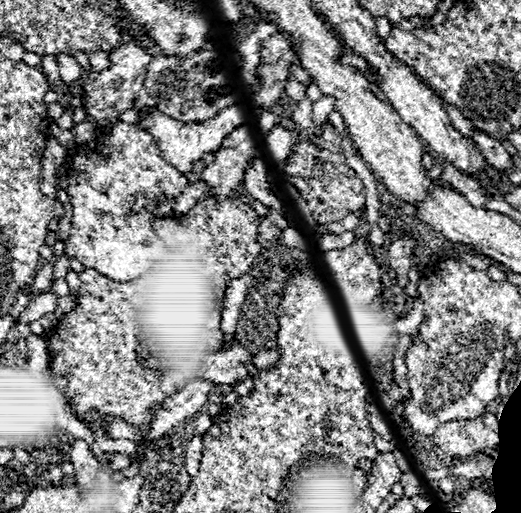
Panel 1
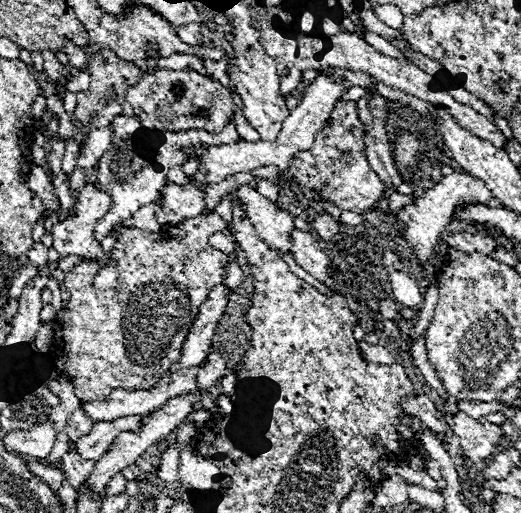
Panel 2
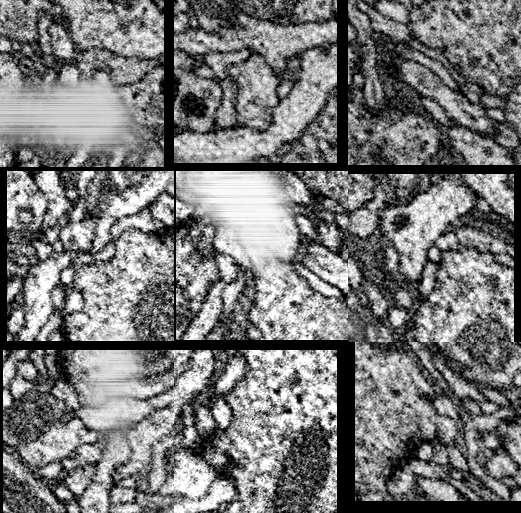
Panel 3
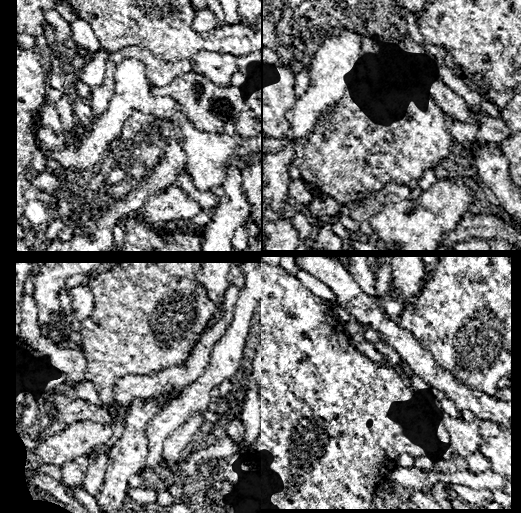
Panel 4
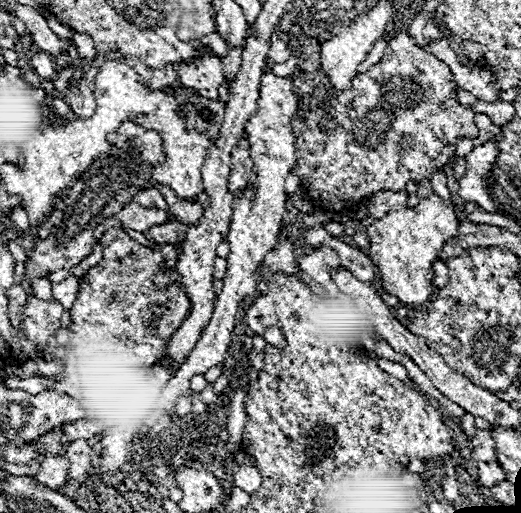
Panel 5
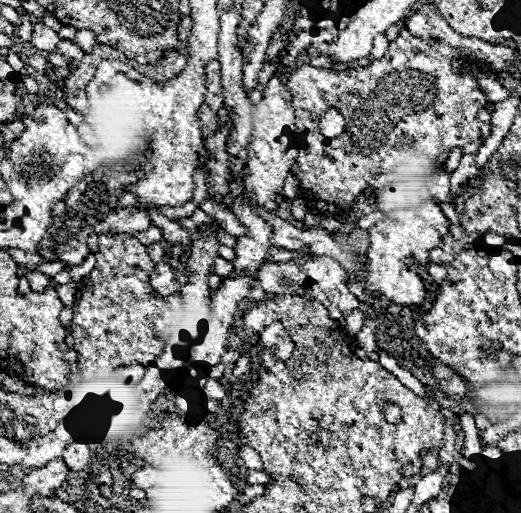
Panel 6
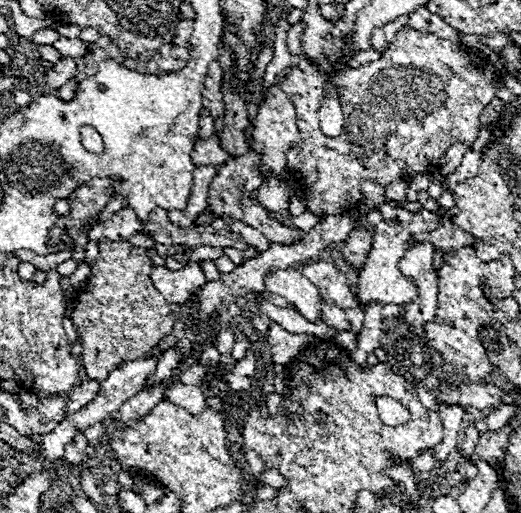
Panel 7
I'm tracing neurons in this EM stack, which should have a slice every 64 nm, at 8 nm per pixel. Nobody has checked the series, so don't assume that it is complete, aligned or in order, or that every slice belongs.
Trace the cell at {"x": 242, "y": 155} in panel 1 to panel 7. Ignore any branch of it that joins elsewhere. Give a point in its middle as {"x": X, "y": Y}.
{"x": 123, "y": 226}

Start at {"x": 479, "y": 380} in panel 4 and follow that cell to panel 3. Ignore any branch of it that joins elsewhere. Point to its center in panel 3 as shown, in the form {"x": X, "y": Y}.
{"x": 470, "y": 331}

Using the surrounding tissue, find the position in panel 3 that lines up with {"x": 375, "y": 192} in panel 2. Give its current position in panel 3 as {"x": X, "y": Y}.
{"x": 368, "y": 194}

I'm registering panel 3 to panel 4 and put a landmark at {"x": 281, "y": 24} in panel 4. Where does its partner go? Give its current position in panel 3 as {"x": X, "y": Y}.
{"x": 268, "y": 23}

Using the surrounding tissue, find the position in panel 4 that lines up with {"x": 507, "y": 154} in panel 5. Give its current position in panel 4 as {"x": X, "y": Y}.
{"x": 509, "y": 147}

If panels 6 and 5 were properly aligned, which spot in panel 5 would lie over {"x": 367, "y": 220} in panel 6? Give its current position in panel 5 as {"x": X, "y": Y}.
{"x": 367, "y": 220}

